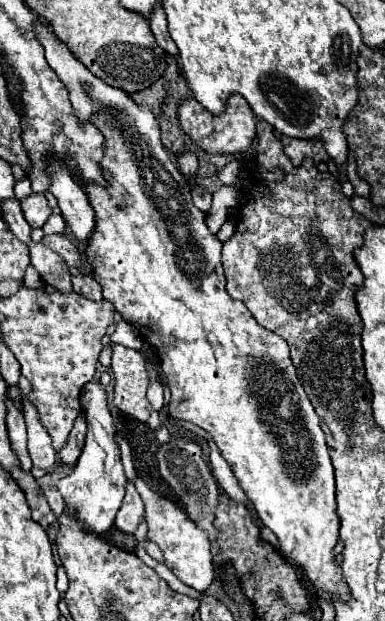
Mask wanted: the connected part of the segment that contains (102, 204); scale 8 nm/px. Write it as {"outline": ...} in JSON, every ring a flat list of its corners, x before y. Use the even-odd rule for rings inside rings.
{"outline":[[41,17,35,21,35,37,39,39,39,43,45,49,45,59,49,63,49,67,65,83,65,87,69,91,69,99,71,99,73,111,75,111,79,123,91,121,91,117,95,113,93,123,95,123,95,127,99,127,99,131,103,131,103,137,105,137,105,143,103,143,105,145,105,155,103,155,99,167,101,167,101,171,105,175,107,185,83,183,83,189,85,189,85,193,89,197,89,203,91,203,91,207,95,211,95,231,91,233,91,239,87,241,87,247,83,249,83,253,87,255,87,261,89,261,89,265,93,269,95,281,99,281,99,285,103,287,103,299,111,301,115,305,117,313,121,313,123,321,127,321,135,329,139,329,139,333,143,335,143,339,149,341,155,347,155,351,159,353,159,361,161,361,161,371,163,371,165,383,167,383,167,387,171,391,171,399,169,399,169,405,167,405,169,407,169,413,175,419,189,421,189,423,201,427,203,431,207,431,213,437,213,441,219,447,223,459,231,465,231,471,233,471,233,475,239,481,239,487,245,491,245,495,253,503,259,519,263,521,265,527,269,527,275,533,275,537,279,539,279,549,293,563,293,567,297,567,297,569,301,569,305,573,307,583,315,591,315,595,317,597,325,597,327,601,333,601,333,599,349,601,351,599,349,587,347,587,347,583,343,579,343,573,341,573,341,567,335,563,335,555,333,555,333,547,337,543,337,531,339,531,339,517,335,513,337,505,335,505,333,465,331,465,331,459,329,459,329,453,327,453,325,433,323,433,323,429,319,425,319,417,317,417,313,405,309,403,309,399,307,399,307,395,303,391,301,381,297,379,295,367,293,367,293,363,289,359,289,347,287,347,287,343,279,335,275,335,273,331,257,325,257,321,253,319,253,315,249,313,249,309,241,301,235,301,233,297,229,297,229,293,225,291,225,275,223,275,223,267,221,267,221,243,207,229,207,225,205,225,205,213,199,211,193,205,191,191,189,191,187,181,183,179,181,171,175,167,175,163,171,161,169,153,161,145,159,121,155,119,155,115,151,113,151,109,139,107,127,93,123,93,121,89,115,89,115,87,107,85,105,81,97,79,91,71,87,71,87,67,83,67,83,63,79,63,79,59,75,59,75,55,69,51,69,47,61,39,57,39,57,35,51,31,51,27]]}

